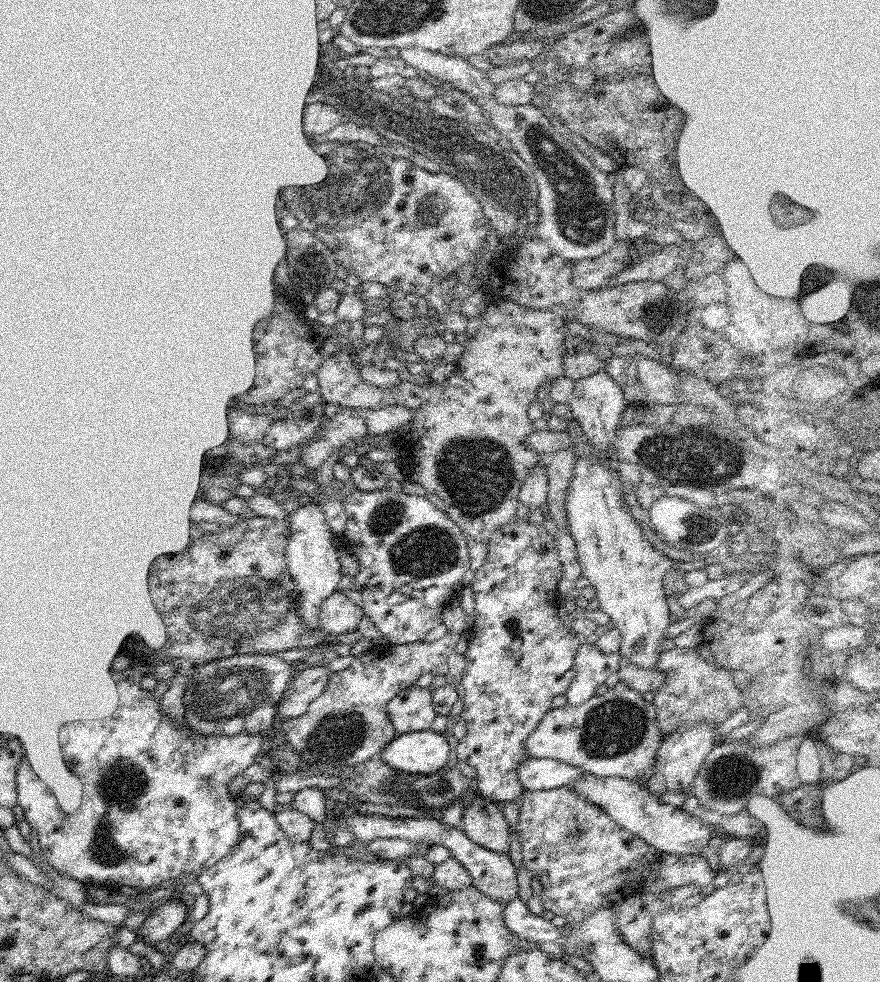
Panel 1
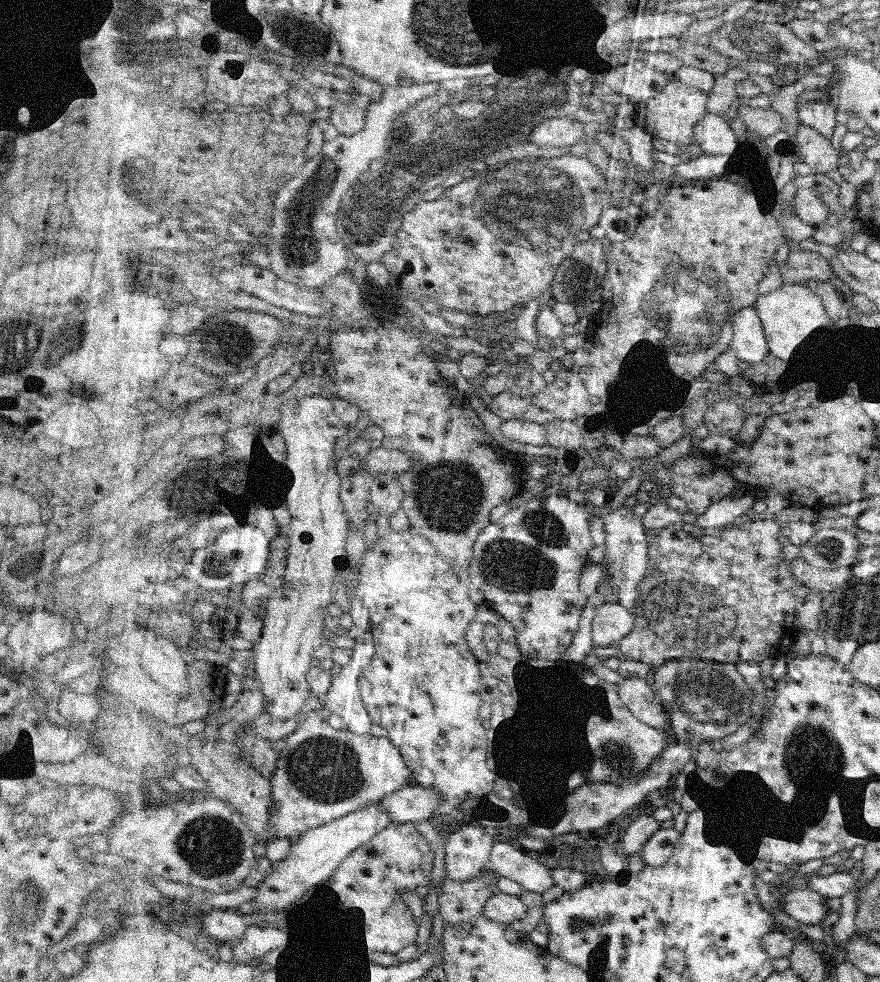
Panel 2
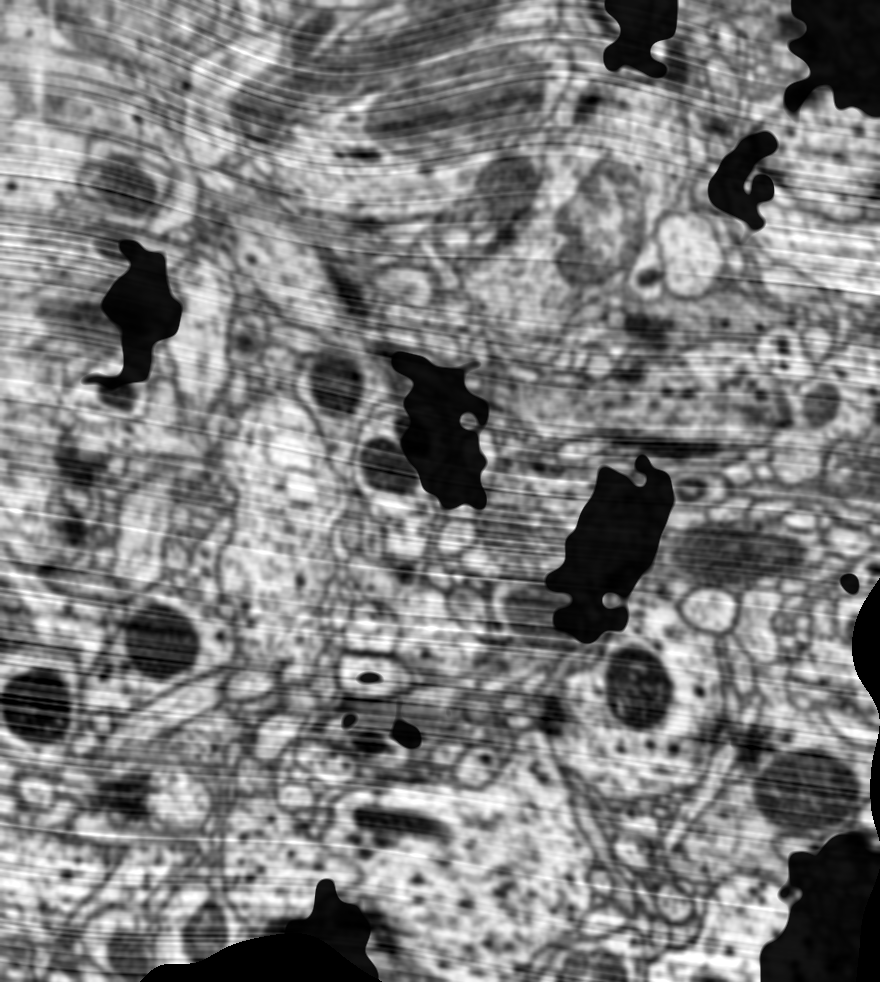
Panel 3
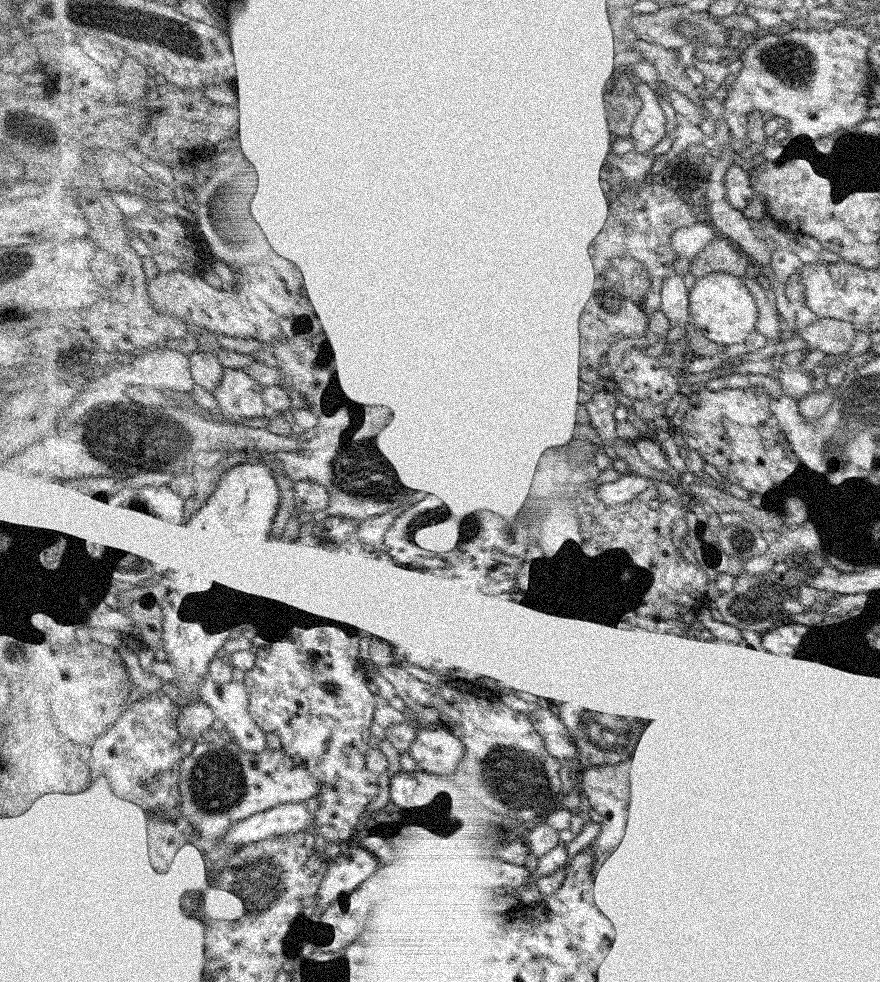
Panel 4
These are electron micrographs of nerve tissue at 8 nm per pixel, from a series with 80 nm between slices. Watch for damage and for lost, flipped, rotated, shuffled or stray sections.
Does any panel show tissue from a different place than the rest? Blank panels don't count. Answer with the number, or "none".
none

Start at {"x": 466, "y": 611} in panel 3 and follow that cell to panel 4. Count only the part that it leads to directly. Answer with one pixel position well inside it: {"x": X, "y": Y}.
{"x": 560, "y": 743}

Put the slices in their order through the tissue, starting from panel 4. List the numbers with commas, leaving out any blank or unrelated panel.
4, 1, 2, 3

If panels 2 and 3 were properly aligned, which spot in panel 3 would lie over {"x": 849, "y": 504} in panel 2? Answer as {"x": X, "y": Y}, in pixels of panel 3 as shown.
{"x": 721, "y": 450}

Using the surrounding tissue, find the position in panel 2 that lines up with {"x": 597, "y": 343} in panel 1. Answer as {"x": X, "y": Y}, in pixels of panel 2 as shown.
{"x": 301, "y": 366}

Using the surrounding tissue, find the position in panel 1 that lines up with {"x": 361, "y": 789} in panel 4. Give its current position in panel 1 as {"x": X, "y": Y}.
{"x": 474, "y": 752}

